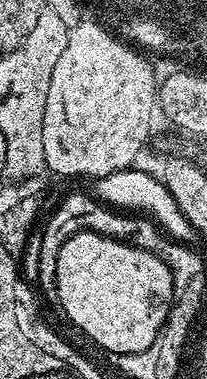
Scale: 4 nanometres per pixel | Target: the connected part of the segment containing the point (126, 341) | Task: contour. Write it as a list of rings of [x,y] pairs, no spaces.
[[[77,233],[60,247],[56,259],[57,304],[62,304],[66,317],[82,333],[87,333],[102,349],[111,355],[144,351],[160,331],[174,299],[172,275],[168,267],[162,269],[154,257],[146,257],[136,247],[113,241],[99,233]]]

